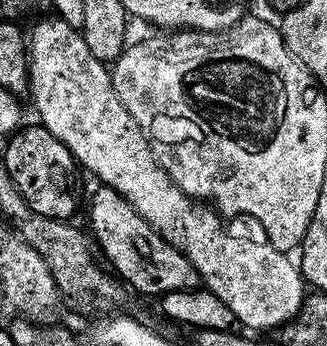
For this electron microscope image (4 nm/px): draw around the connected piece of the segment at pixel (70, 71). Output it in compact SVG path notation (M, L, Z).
M43 16L40 17L39 23L31 30L31 38L29 34L29 41L27 42L27 53L29 55L27 59L27 80L29 83L29 99L35 105L35 110L39 113L38 121L44 126L49 132L53 132L53 136L57 136L57 140L61 140L61 144L65 144L65 148L69 148L69 152L75 157L76 163L80 167L83 166L87 170L92 170L100 179L98 180L102 185L111 186L122 198L129 204L133 204L133 208L138 212L141 217L148 222L151 227L160 234L161 237L170 244L170 246L175 246L186 256L188 260L193 264L193 268L197 268L199 277L201 279L202 285L217 296L217 300L222 300L226 306L229 307L229 312L233 312L236 323L241 327L248 326L251 330L271 330L276 326L276 328L282 327L284 324L291 321L295 317L295 313L302 308L303 299L305 297L305 279L296 263L291 262L284 251L273 248L273 244L267 241L266 237L258 236L259 238L242 238L239 234L234 234L231 230L226 230L223 227L224 219L220 217L218 213L210 205L204 204L202 201L190 198L186 192L180 186L176 186L172 182L170 176L163 170L162 166L155 161L155 156L151 152L151 143L148 142L147 137L144 136L143 130L138 126L133 120L131 113L125 108L125 104L121 104L121 100L117 96L117 92L113 88L111 83L111 71L108 69L103 62L93 56L93 53L89 50L88 45L83 39L82 34L76 27L65 24L65 20L61 20L58 16Z

